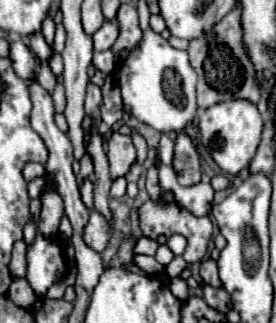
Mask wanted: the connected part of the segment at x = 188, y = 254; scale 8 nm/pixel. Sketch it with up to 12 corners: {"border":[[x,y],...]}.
{"border":[[146,201],[142,233],[188,239],[182,257],[200,263],[208,253],[212,221],[176,203]]}

